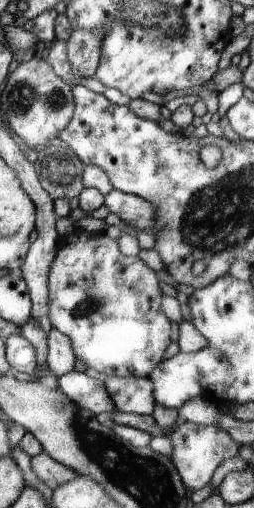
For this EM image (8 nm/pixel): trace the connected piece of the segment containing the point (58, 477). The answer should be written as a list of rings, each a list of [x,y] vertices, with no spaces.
[[[43,452],[33,455],[30,458],[33,474],[52,488],[54,491],[58,486],[69,483],[78,476],[74,470],[67,468],[65,465],[55,462],[48,454]]]

